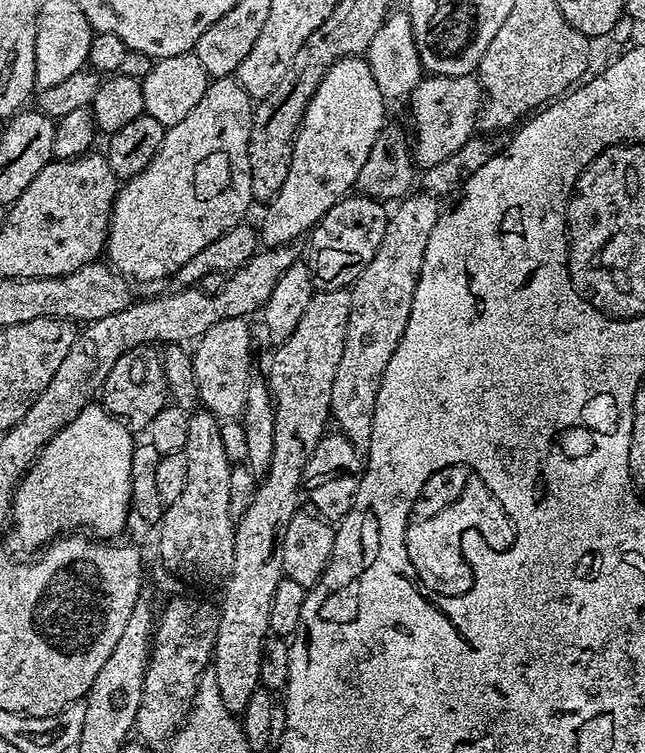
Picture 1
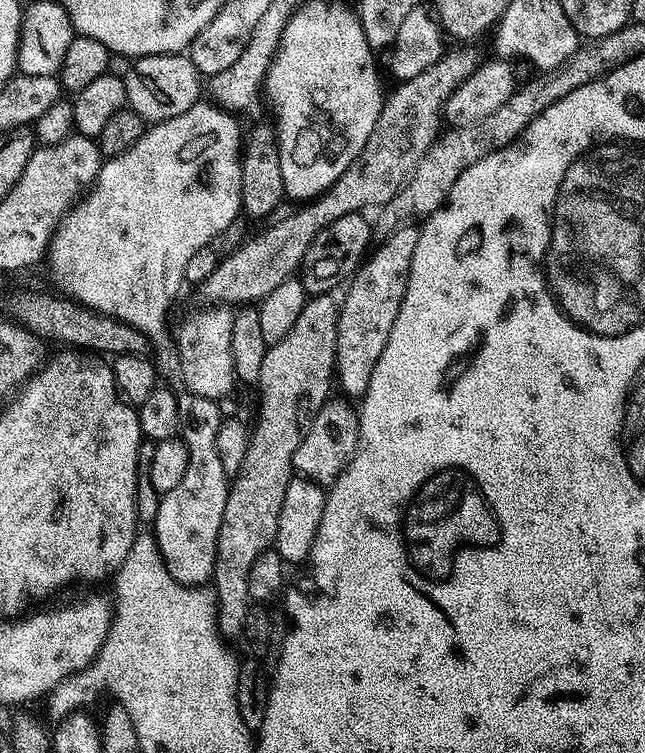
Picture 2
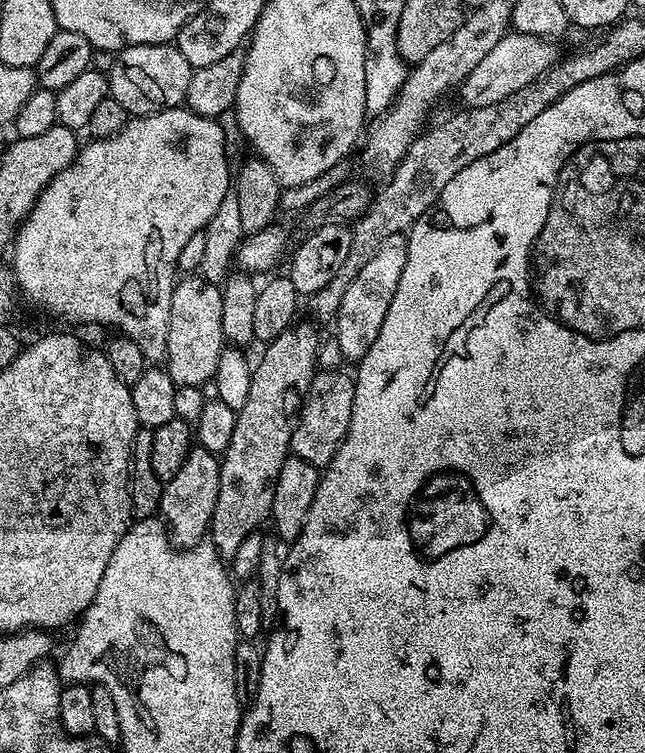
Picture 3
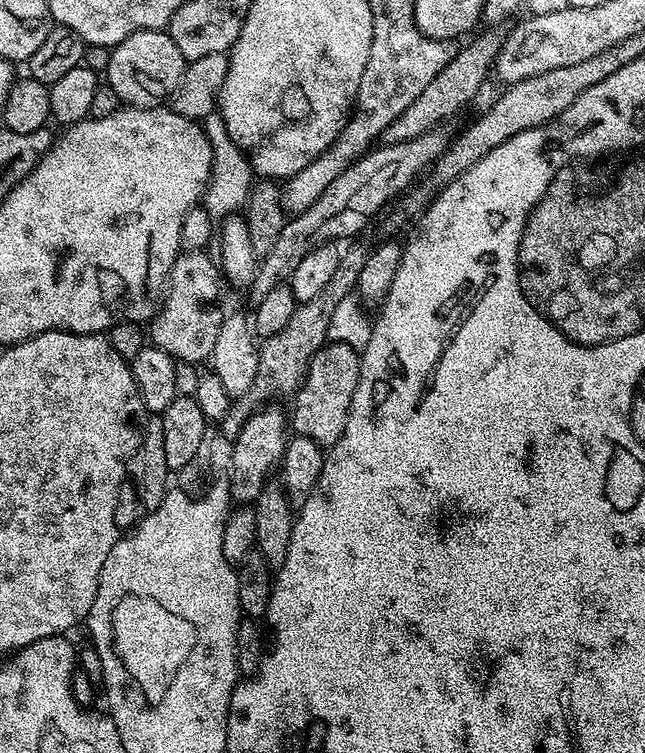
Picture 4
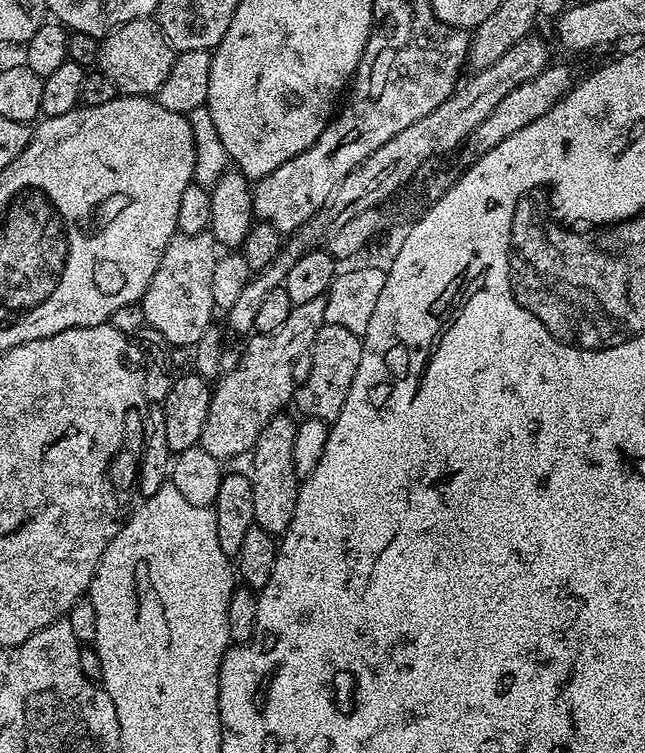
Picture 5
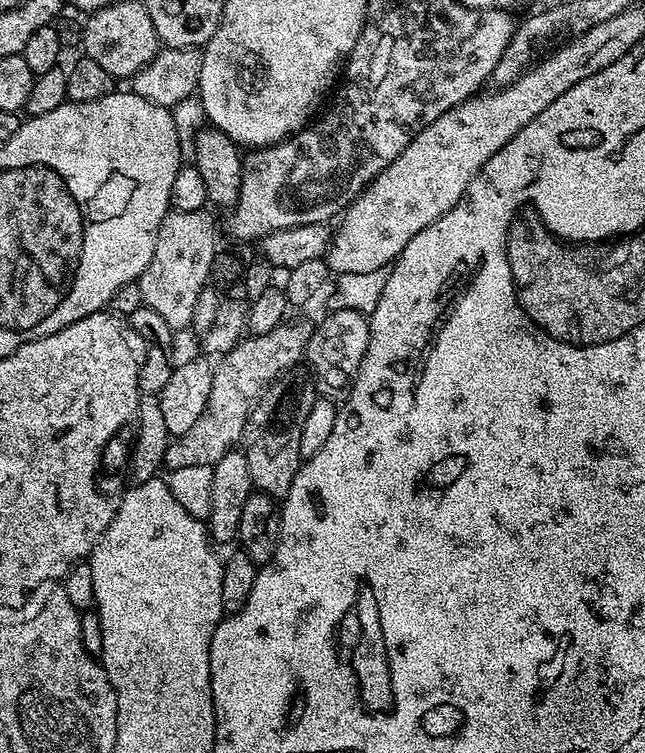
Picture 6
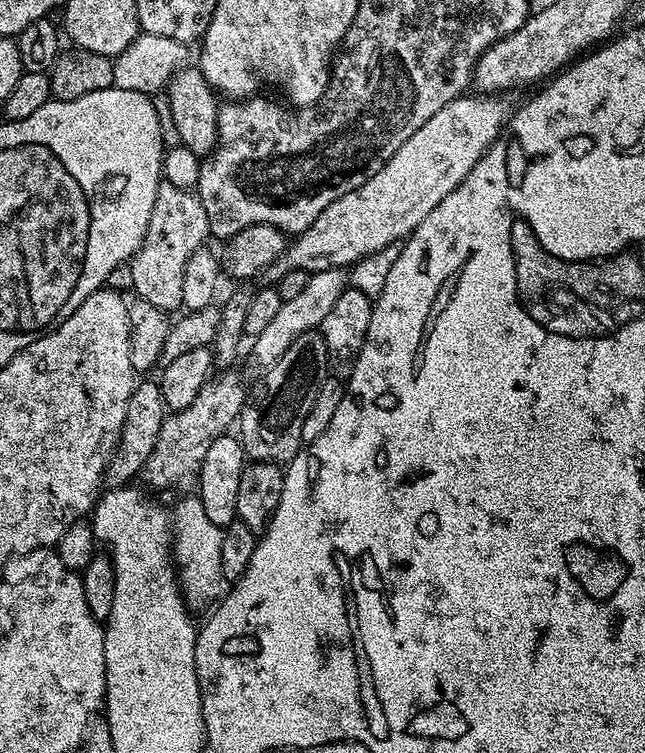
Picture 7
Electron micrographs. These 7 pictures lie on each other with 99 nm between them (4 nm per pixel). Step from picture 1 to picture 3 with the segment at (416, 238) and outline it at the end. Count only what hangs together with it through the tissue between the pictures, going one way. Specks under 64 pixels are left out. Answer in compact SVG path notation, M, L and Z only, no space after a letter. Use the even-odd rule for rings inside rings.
M404 232L390 234L378 250L374 250L374 258L358 270L354 282L348 284L346 294L342 294L342 306L336 311L336 344L346 359L358 362L370 350L374 338L378 338L378 330L382 330L382 322L386 319L386 310L390 310L390 302L394 302L394 290L398 290L398 278L402 278L402 270L408 257L408 237Z

